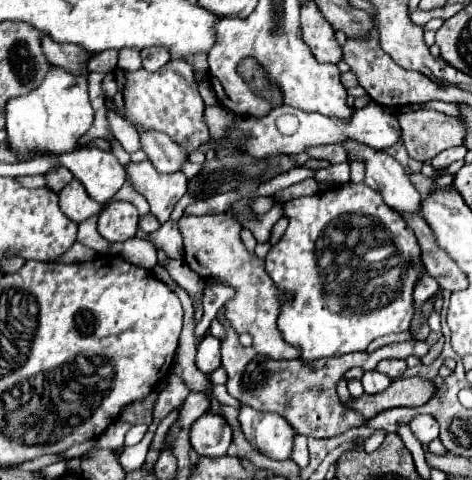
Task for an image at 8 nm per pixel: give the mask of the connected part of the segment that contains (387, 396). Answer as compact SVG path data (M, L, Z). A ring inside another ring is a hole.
M413 376L413 378L397 378L385 392L379 394L363 394L359 400L353 400L349 408L363 414L365 418L373 418L383 410L397 408L397 406L421 406L433 398L435 384L427 378Z

